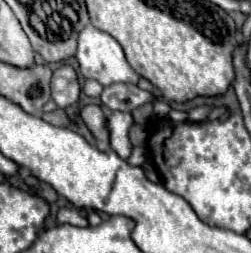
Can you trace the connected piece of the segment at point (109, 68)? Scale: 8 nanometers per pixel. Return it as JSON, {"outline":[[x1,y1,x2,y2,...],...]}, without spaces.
{"outline":[[94,25,82,29,76,59,84,79,96,79,102,87,128,81,138,83,140,79,140,75,128,65,118,41]]}

